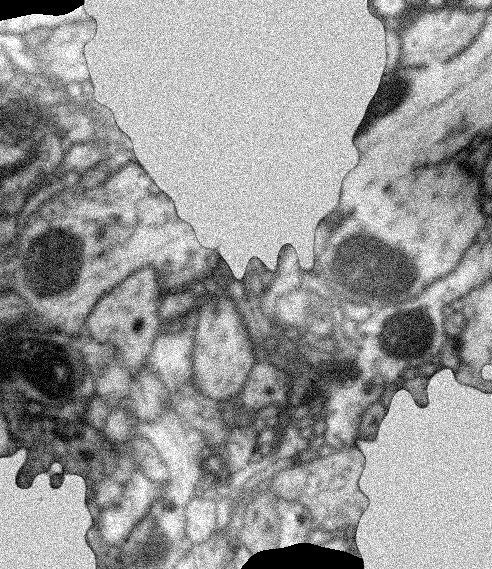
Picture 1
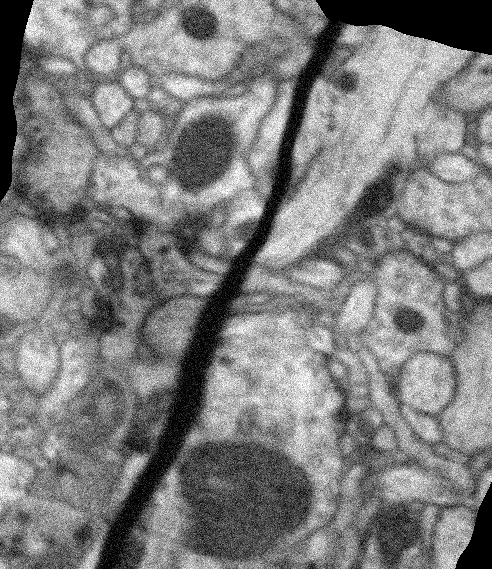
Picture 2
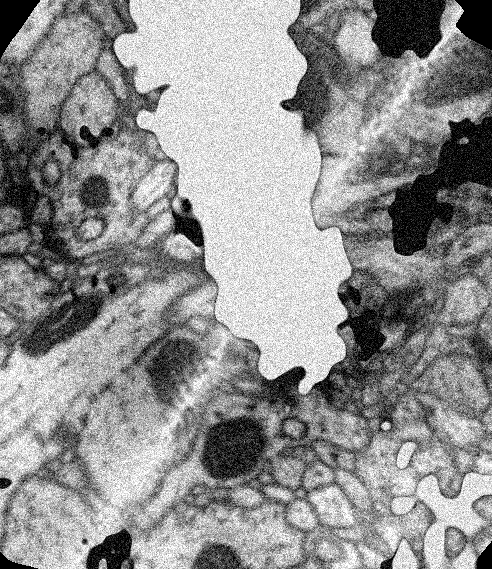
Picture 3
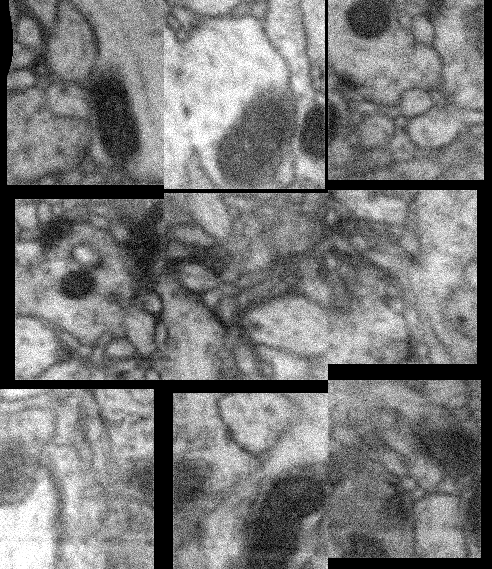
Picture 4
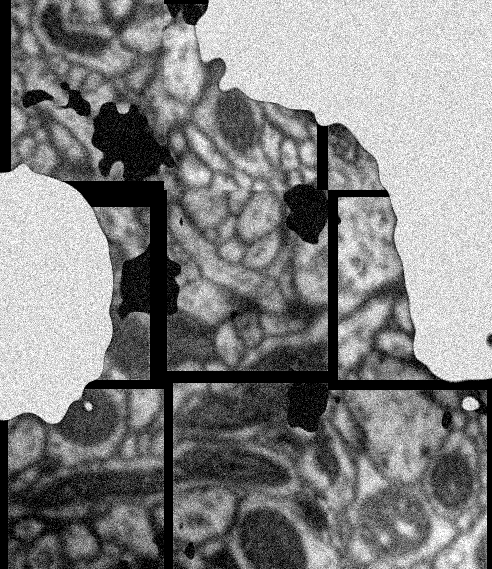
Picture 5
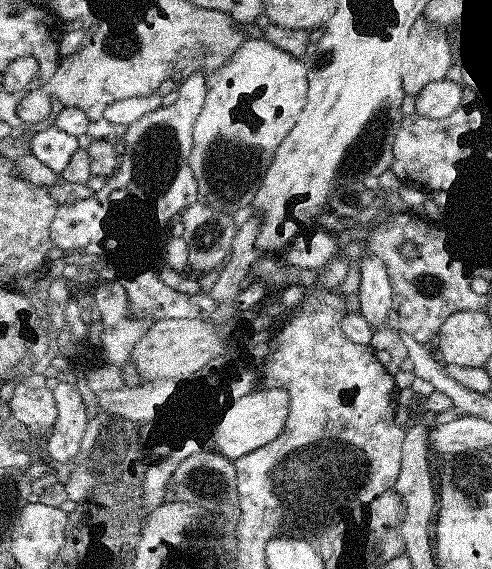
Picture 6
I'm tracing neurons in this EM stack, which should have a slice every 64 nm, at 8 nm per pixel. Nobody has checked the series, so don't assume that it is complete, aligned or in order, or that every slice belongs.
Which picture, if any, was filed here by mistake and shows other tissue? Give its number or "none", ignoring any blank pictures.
5

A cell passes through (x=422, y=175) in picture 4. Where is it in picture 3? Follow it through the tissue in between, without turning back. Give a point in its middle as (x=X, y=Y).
(x=350, y=483)

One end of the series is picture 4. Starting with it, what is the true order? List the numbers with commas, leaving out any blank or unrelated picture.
4, 1, 3, 6, 2

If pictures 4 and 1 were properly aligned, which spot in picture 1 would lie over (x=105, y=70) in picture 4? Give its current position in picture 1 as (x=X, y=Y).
(x=422, y=78)

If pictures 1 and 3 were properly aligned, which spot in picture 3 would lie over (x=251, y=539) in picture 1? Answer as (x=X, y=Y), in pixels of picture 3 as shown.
(x=471, y=383)

